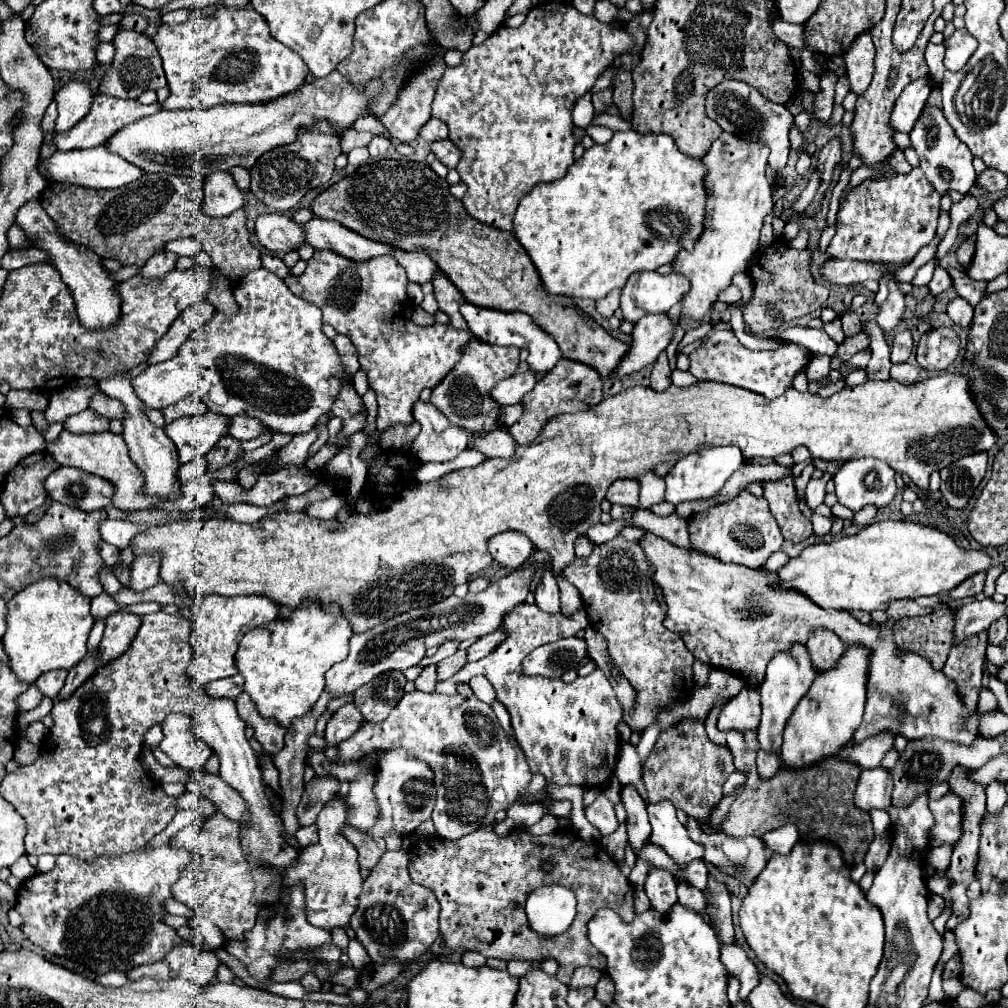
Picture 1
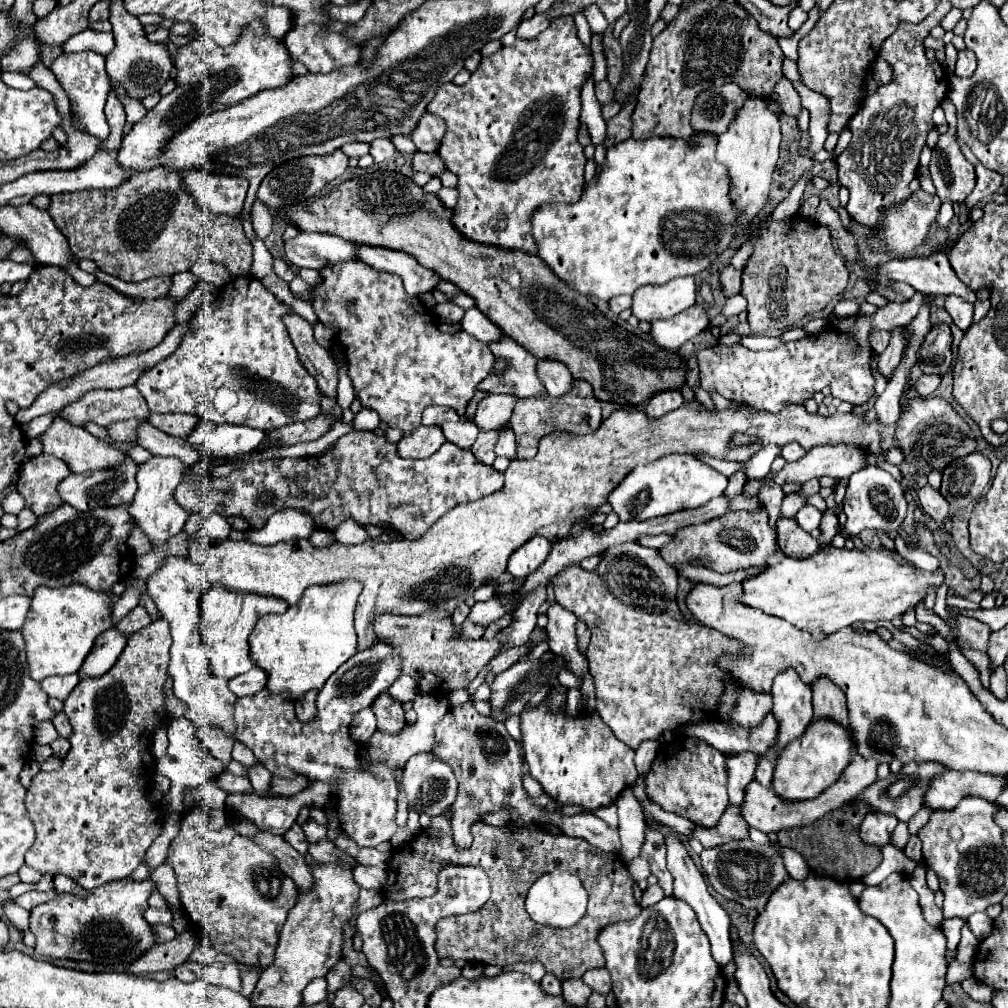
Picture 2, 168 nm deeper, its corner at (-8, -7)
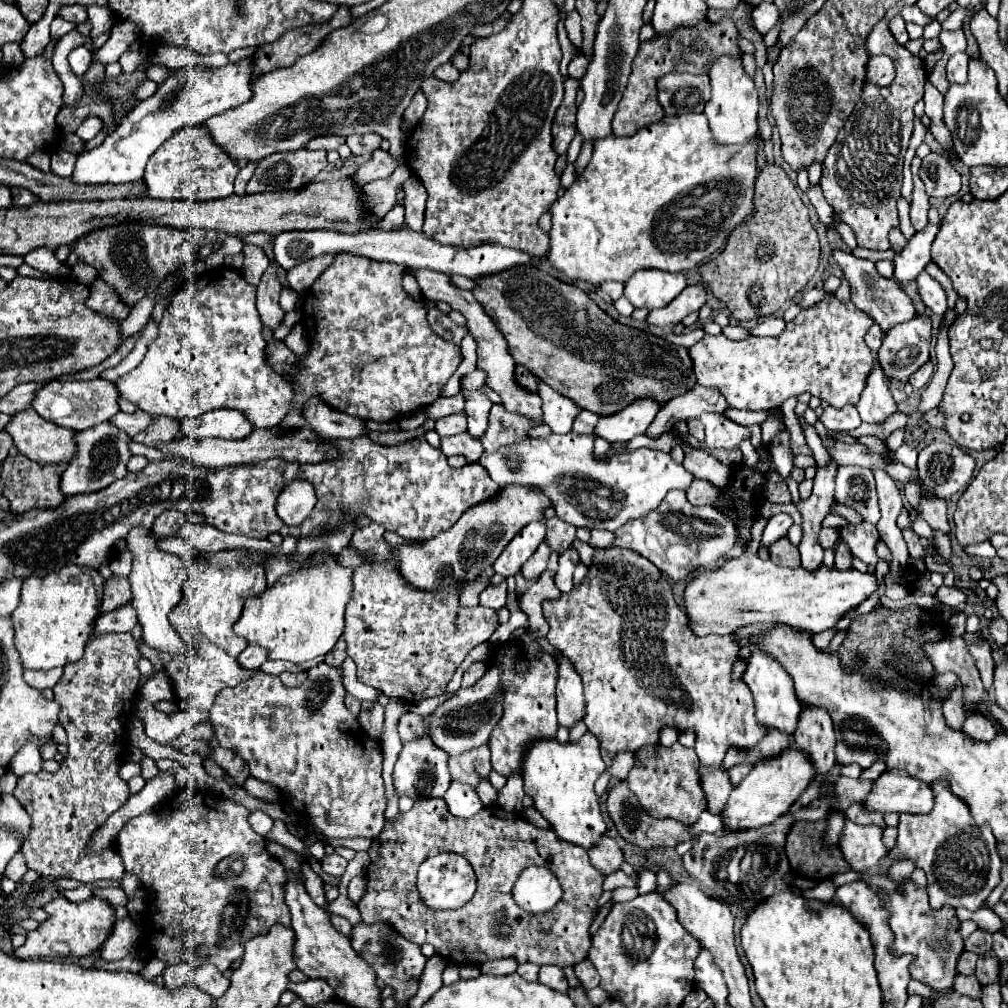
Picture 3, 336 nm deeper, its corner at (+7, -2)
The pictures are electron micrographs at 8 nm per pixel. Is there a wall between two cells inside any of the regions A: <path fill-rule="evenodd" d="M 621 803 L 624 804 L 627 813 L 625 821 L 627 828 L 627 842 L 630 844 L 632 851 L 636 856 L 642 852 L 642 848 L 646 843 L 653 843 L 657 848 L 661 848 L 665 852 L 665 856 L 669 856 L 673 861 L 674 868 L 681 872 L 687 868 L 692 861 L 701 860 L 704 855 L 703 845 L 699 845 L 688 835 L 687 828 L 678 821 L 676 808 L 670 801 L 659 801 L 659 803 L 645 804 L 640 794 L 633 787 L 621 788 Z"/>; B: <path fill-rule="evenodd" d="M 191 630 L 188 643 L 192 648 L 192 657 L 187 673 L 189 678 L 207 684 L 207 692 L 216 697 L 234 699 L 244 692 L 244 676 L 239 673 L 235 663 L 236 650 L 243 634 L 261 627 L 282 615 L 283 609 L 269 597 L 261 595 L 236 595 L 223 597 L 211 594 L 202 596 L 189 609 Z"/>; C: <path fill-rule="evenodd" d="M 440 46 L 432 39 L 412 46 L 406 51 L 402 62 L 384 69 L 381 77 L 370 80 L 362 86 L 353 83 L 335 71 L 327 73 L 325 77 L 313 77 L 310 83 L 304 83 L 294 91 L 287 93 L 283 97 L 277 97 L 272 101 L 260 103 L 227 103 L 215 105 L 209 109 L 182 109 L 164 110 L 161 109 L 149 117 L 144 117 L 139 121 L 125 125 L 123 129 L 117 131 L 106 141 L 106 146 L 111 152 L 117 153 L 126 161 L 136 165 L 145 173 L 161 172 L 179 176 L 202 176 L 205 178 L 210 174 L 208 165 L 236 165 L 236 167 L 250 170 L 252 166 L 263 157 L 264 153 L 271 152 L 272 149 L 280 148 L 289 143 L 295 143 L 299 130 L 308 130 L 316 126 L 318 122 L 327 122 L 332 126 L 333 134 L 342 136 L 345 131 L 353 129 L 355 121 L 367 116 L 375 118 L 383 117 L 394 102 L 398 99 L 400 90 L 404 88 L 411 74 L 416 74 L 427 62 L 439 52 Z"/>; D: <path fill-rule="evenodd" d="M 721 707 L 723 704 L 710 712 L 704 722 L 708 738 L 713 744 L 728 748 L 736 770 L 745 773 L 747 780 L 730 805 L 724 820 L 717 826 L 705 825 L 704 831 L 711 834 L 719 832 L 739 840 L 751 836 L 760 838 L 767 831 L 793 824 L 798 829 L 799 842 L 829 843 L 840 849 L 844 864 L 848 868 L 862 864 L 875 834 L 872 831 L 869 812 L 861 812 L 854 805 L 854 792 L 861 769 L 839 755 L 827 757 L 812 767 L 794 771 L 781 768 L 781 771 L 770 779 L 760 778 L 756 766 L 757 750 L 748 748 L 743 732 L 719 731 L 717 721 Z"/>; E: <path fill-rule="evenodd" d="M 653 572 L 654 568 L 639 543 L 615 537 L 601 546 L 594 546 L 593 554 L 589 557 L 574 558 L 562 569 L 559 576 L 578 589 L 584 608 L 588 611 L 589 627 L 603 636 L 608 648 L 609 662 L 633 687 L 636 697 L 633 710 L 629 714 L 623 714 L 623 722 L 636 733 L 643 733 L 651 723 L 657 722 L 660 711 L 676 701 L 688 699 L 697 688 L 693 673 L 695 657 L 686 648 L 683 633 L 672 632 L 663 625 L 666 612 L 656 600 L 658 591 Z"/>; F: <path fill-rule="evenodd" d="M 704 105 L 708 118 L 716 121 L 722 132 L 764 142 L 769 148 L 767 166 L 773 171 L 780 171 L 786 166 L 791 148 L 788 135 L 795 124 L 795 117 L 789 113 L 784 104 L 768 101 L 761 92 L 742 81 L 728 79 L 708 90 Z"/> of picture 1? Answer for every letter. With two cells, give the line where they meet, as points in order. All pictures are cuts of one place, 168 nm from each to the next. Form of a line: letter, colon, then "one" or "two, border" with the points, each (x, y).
A: two, border (647, 804), (646, 812), (650, 824), (649, 841)
B: two, border (238, 673), (235, 672), (230, 676), (215, 678), (207, 684)
C: one
D: one
E: one
F: one

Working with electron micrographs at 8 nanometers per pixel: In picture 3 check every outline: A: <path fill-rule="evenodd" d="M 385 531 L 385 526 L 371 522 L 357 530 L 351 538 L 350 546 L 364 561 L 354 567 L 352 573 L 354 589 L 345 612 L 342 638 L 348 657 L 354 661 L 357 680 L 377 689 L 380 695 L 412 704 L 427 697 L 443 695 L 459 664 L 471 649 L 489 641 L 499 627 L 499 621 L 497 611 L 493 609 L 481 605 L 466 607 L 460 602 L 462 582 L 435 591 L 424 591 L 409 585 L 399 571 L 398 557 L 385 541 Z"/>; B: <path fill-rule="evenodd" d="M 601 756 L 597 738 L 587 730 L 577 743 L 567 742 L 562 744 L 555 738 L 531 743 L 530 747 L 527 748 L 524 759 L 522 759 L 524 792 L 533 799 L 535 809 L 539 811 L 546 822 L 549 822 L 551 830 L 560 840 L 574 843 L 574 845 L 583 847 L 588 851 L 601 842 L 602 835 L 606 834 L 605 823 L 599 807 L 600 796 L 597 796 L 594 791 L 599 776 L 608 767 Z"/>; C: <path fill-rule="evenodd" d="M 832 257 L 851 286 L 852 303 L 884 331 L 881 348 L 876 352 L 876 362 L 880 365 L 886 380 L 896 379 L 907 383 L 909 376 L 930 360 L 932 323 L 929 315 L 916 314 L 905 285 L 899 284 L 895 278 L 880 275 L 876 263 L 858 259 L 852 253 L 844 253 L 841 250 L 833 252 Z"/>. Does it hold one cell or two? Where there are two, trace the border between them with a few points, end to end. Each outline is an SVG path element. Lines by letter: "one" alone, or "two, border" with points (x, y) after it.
A: one
B: one
C: two, border (916, 315), (900, 323), (884, 332)

